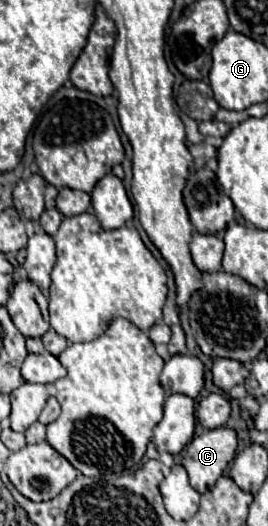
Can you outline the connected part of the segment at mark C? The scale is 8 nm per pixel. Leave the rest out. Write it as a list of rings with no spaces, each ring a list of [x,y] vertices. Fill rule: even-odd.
[[[219,427],[197,435],[185,449],[181,465],[189,475],[195,491],[205,493],[225,473],[237,451],[237,435],[233,429]]]

